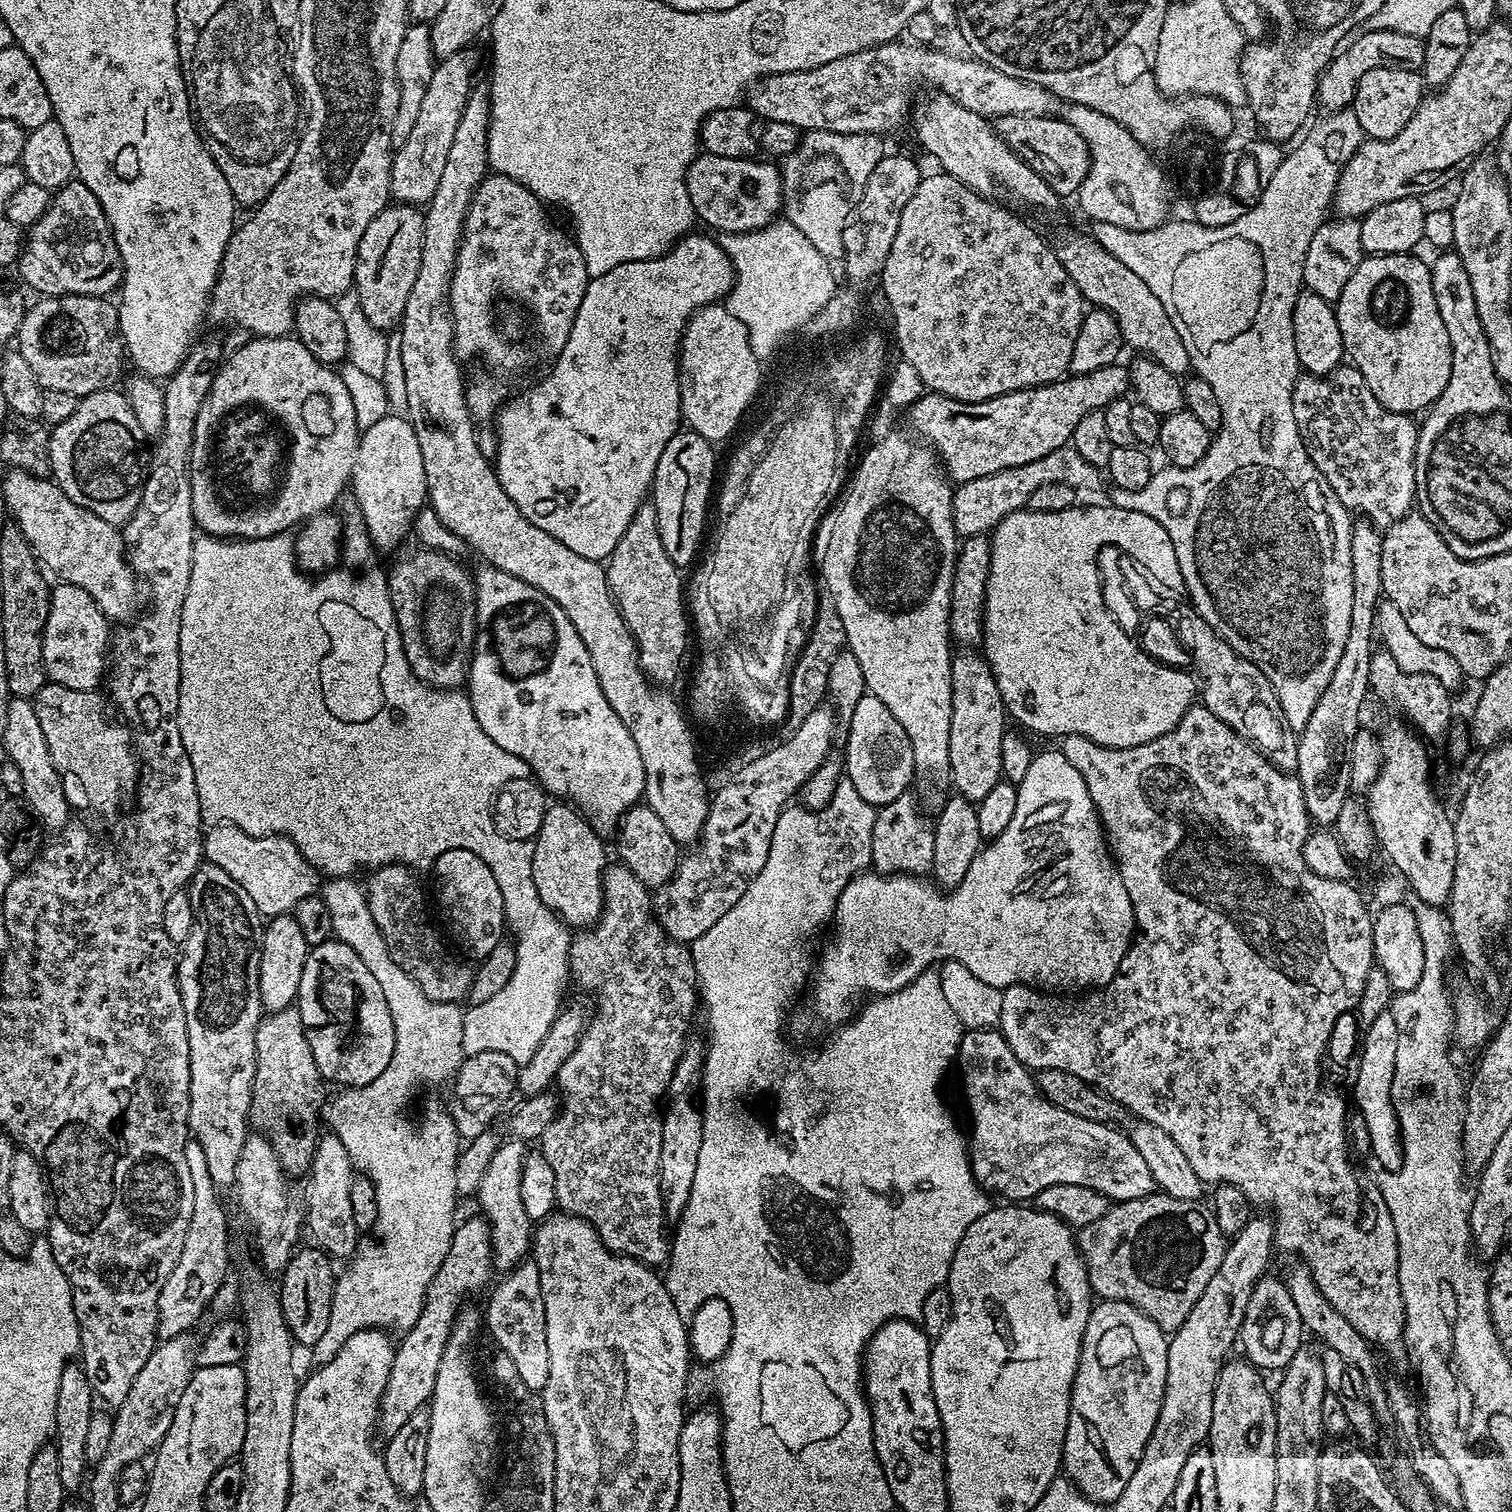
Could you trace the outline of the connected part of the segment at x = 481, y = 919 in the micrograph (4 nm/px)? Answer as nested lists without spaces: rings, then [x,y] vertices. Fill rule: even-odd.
[[[446,850],[432,865],[430,875],[436,879],[436,900],[452,923],[452,936],[460,943],[461,950],[475,958],[490,954],[506,936],[502,890],[498,890],[490,866],[470,850]]]

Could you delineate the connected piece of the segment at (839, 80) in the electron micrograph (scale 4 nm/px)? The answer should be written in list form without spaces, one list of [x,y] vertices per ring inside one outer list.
[[[889,42],[878,44],[875,48],[863,48],[854,54],[846,54],[842,58],[834,58],[834,62],[826,62],[810,70],[783,72],[763,77],[751,85],[746,93],[747,107],[756,113],[761,121],[786,122],[790,126],[804,132],[837,132],[838,134],[885,134],[892,132],[905,120],[910,112],[908,99],[912,96],[915,84],[929,84],[932,90],[939,90],[949,96],[966,110],[985,118],[1009,116],[1010,114],[1026,114],[1027,116],[1050,116],[1057,110],[1058,101],[1052,93],[1042,86],[1031,84],[1025,80],[1014,78],[1010,74],[1002,74],[978,59],[951,56],[948,52],[936,51],[930,46],[921,46],[911,42]]]

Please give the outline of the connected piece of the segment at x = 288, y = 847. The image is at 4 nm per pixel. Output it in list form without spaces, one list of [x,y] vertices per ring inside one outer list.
[[[233,824],[213,825],[204,838],[204,857],[224,870],[249,894],[263,917],[287,915],[322,888],[322,876],[284,836],[252,836]]]

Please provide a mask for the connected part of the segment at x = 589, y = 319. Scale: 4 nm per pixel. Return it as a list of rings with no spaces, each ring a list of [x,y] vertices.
[[[689,234],[676,241],[662,256],[654,260],[639,260],[638,262],[622,262],[622,266],[614,266],[614,270],[606,270],[606,274],[593,276],[586,286],[586,294],[582,294],[582,306],[578,306],[578,314],[574,318],[574,326],[570,330],[570,338],[566,346],[555,357],[556,365],[548,372],[545,380],[540,380],[529,392],[521,396],[505,399],[501,409],[494,417],[494,467],[496,477],[510,494],[510,502],[522,510],[522,514],[538,530],[546,530],[550,538],[558,538],[562,546],[574,550],[574,554],[582,554],[582,558],[607,561],[612,555],[614,546],[618,546],[618,538],[626,534],[626,526],[630,526],[630,518],[640,505],[645,503],[649,495],[654,470],[658,466],[658,458],[662,458],[662,450],[666,450],[666,442],[681,431],[682,417],[680,415],[680,339],[688,319],[699,308],[707,304],[717,303],[727,297],[733,286],[733,271],[730,258],[721,249],[715,239],[708,236]]]

